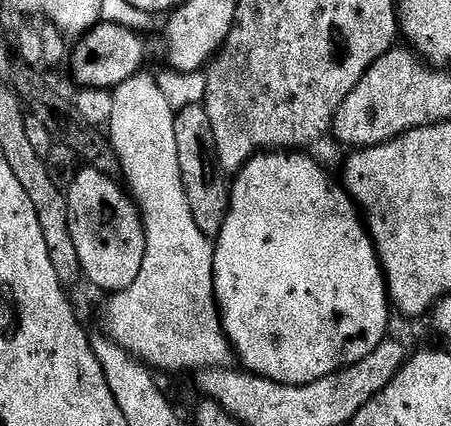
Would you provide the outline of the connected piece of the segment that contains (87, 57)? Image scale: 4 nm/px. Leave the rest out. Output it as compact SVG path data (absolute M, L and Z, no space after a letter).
M99 21L73 44L68 68L82 89L113 89L143 70L146 43L137 35L133 26L124 23Z

